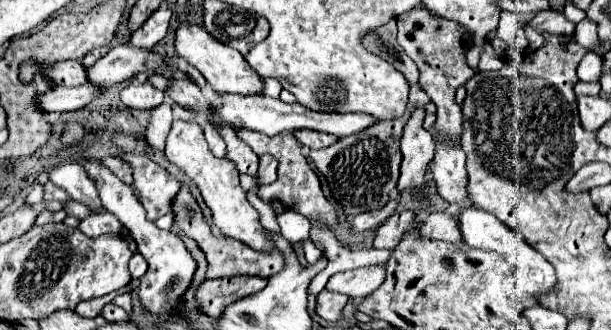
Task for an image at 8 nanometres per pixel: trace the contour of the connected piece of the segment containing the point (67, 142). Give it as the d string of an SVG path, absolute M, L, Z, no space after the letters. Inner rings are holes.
M68 124L66 130L64 130L64 136L62 136L62 142L64 142L64 146L68 148L68 146L72 146L74 142L78 142L82 136L84 136L84 128L82 128L82 126L78 126L78 124Z

